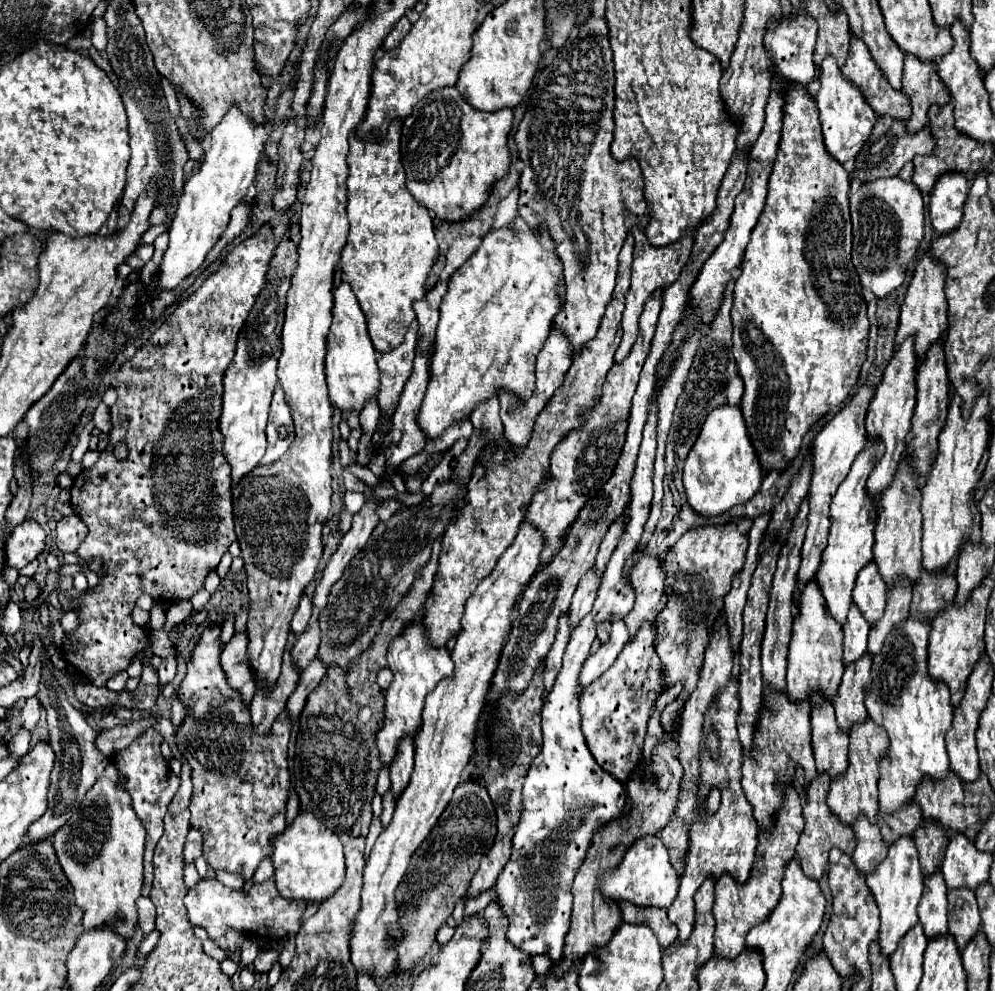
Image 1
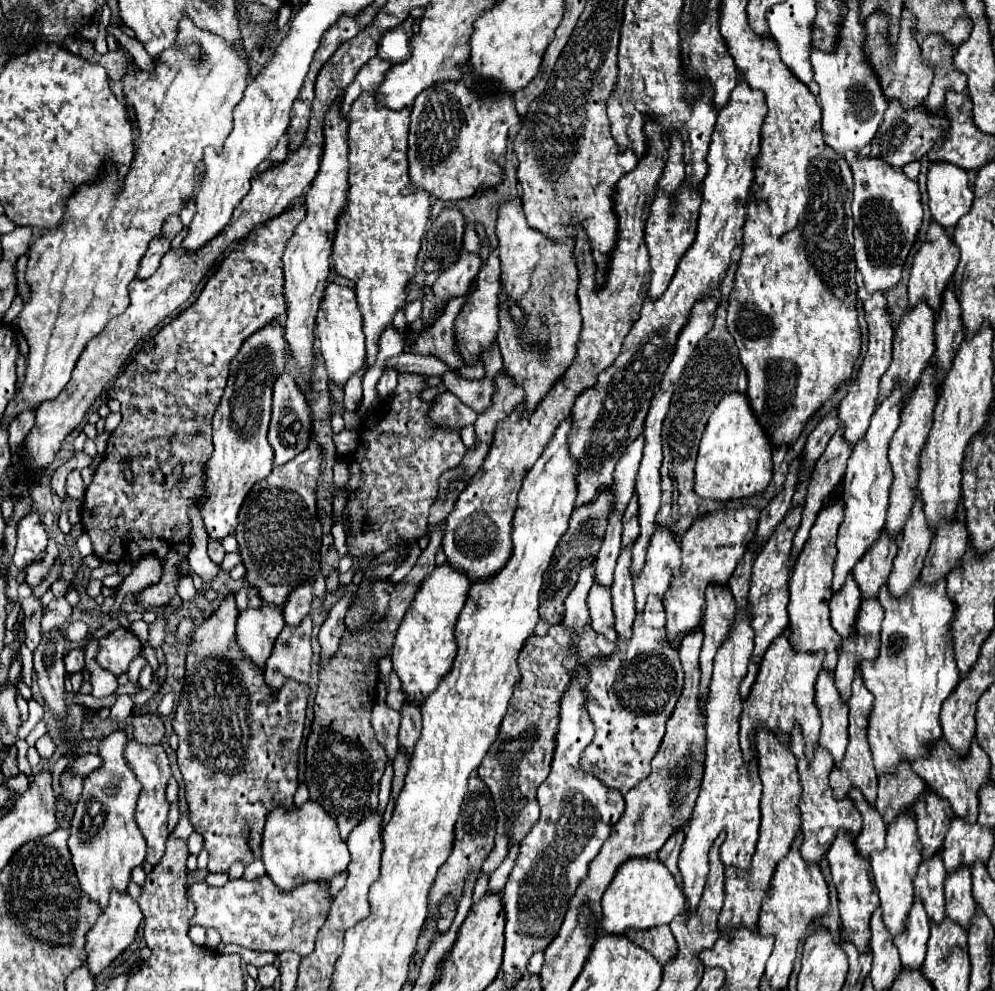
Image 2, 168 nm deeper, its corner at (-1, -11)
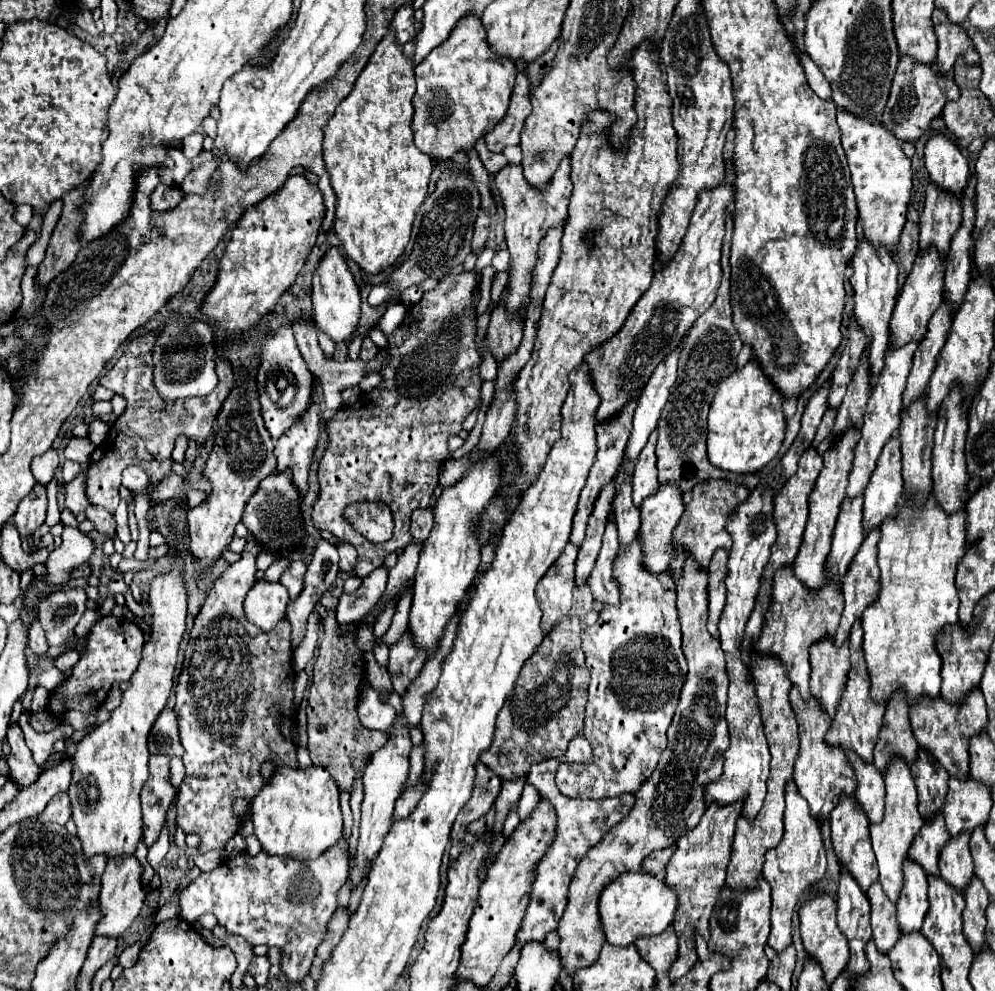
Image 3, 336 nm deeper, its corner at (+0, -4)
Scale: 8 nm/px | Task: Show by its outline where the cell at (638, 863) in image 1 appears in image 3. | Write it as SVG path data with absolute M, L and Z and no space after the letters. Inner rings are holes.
M624 872L614 882L610 882L600 894L600 920L606 934L606 942L614 946L628 946L640 936L654 936L666 930L672 924L676 908L678 908L678 894L654 874L642 872Z

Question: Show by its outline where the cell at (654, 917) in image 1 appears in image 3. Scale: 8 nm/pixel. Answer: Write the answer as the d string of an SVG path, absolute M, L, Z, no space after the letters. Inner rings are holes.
M668 926L662 934L654 938L638 938L638 942L634 944L640 950L640 954L652 964L656 972L668 972L676 960L678 938L672 926Z

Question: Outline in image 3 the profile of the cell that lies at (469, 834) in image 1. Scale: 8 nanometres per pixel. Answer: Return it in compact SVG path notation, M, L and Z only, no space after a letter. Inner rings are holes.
M478 762L474 768L476 768L476 778L474 778L472 798L462 808L452 826L452 844L462 844L466 836L466 826L478 818L484 818L490 812L502 786L502 780L492 770L486 770L482 762Z

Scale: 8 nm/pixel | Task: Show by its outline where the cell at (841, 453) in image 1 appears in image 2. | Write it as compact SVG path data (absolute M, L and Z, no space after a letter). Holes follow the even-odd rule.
M883 291L871 293L871 297L867 301L863 301L863 309L865 309L865 319L867 319L867 329L869 329L867 353L865 353L865 357L861 361L857 379L851 383L851 389L849 389L847 397L841 401L841 407L839 407L839 423L841 423L843 431L845 431L847 441L851 441L851 445L855 445L859 441L859 437L863 437L863 431L867 431L871 415L875 413L875 409L879 405L879 381L881 381L881 375L887 371L887 367L891 363L893 319L891 319L891 311L887 309L885 293Z

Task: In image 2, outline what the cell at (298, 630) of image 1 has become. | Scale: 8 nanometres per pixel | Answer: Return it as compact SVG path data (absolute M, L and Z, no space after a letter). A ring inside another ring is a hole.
M301 585L285 601L285 621L287 625L299 625L303 617L311 611L311 585Z

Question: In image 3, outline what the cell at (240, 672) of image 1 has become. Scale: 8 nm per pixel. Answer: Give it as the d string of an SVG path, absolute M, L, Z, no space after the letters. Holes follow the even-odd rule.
M256 582L252 590L246 594L244 612L248 622L256 624L262 632L270 632L286 614L290 598L282 584Z

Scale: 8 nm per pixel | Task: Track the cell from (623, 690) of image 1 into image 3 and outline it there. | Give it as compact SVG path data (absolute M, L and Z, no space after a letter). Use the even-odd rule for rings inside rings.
M632 542L630 546L626 546L626 550L622 554L618 554L616 562L614 562L614 578L618 582L618 588L620 588L620 606L606 606L602 612L600 612L600 618L598 622L592 626L592 628L586 628L582 632L582 650L586 654L586 666L590 670L590 686L588 686L588 702L586 702L586 718L584 718L584 738L590 742L592 746L592 758L590 762L562 762L558 772L556 772L556 786L560 788L562 794L570 796L570 798L610 798L610 796L620 796L624 792L636 792L640 788L640 784L654 772L656 764L658 764L658 758L662 754L662 750L666 748L666 730L672 722L672 716L674 716L674 710L676 710L676 704L678 704L678 696L680 696L680 690L684 686L684 680L686 680L686 658L682 654L682 648L680 648L680 622L678 622L678 612L676 612L676 592L674 592L674 580L672 576L666 576L666 574L650 574L646 570L642 570L642 552L640 552L640 546L638 542Z

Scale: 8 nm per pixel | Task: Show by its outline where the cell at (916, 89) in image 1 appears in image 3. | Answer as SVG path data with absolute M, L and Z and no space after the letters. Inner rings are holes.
M936 8L932 14L932 24L934 32L938 38L938 58L934 62L938 72L950 72L954 62L962 58L968 66L974 66L978 62L978 52L970 44L970 38L966 30L958 24L952 24L946 18L946 12Z

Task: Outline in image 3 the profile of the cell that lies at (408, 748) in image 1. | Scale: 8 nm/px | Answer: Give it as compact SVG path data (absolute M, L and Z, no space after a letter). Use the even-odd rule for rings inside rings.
M408 634L400 638L398 644L390 648L390 660L388 660L388 672L392 676L394 692L406 694L406 690L416 682L418 674L422 672L422 664L426 662L426 656L414 648Z

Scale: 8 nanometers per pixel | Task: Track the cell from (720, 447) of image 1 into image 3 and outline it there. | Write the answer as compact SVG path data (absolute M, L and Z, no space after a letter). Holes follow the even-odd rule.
M752 360L718 386L708 414L708 460L714 468L752 474L762 470L780 450L786 430L782 396L758 368L758 362Z

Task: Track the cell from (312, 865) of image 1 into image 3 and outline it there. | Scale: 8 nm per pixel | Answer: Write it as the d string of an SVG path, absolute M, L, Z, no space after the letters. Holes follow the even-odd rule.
M310 766L306 770L278 768L268 786L254 798L250 820L254 824L254 836L266 854L318 858L342 838L340 790L322 766Z

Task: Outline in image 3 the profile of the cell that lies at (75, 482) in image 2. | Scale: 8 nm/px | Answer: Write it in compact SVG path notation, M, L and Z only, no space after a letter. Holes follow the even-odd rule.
M70 438L64 454L68 460L74 460L74 462L88 462L90 454L94 452L94 444L86 438L86 440L78 440L78 438Z

